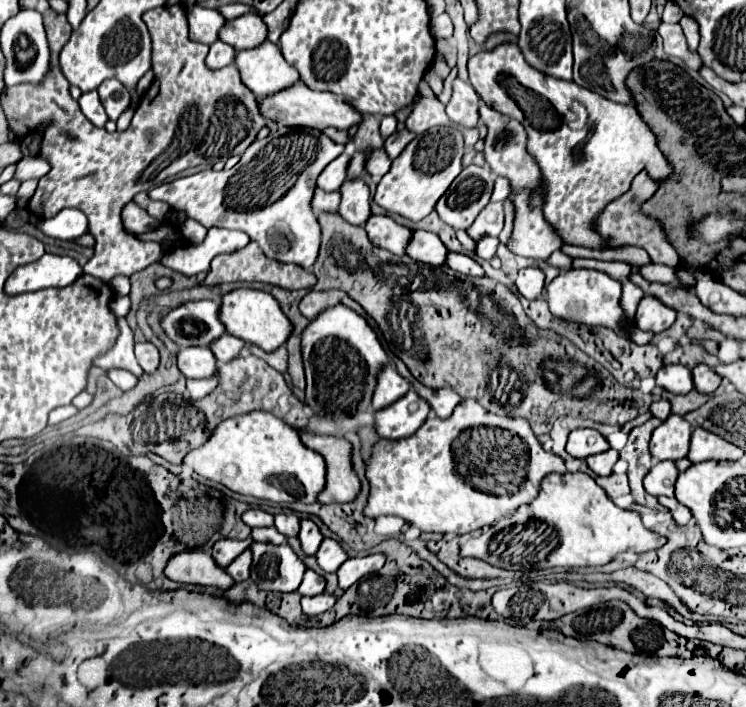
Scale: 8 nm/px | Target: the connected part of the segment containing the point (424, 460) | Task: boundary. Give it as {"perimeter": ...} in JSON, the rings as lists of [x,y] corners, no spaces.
{"perimeter":[[[462,399],[448,419],[428,417],[424,425],[410,437],[390,441],[380,439],[370,459],[366,461],[366,477],[370,481],[370,497],[364,507],[366,517],[396,515],[406,523],[432,533],[470,533],[484,525],[504,523],[518,505],[532,501],[538,495],[540,481],[548,473],[566,473],[564,461],[542,449],[524,417],[504,417],[488,413],[476,399]]]}

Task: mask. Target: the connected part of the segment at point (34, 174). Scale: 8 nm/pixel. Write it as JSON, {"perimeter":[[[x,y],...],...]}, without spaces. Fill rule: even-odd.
{"perimeter":[[[24,157],[24,159],[18,161],[14,177],[16,177],[18,181],[42,179],[48,171],[50,171],[50,163],[48,163],[46,159],[42,159],[42,157]]]}

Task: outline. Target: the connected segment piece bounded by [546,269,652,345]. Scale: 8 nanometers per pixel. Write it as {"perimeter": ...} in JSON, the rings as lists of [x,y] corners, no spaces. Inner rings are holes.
{"perimeter":[[[570,269],[560,271],[560,275],[546,287],[548,291],[548,305],[554,317],[584,325],[600,325],[612,329],[616,335],[622,333],[622,329],[628,333],[628,339],[636,345],[646,345],[652,339],[652,333],[640,331],[636,325],[626,325],[624,309],[620,307],[622,297],[622,283],[618,279],[612,279],[608,273],[594,271],[594,269]]]}

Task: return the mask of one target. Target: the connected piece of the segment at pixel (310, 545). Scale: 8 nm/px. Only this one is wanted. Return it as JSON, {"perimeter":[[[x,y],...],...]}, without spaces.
{"perimeter":[[[302,519],[302,529],[300,529],[298,537],[302,541],[302,549],[306,555],[314,555],[324,539],[318,525],[312,519]]]}

